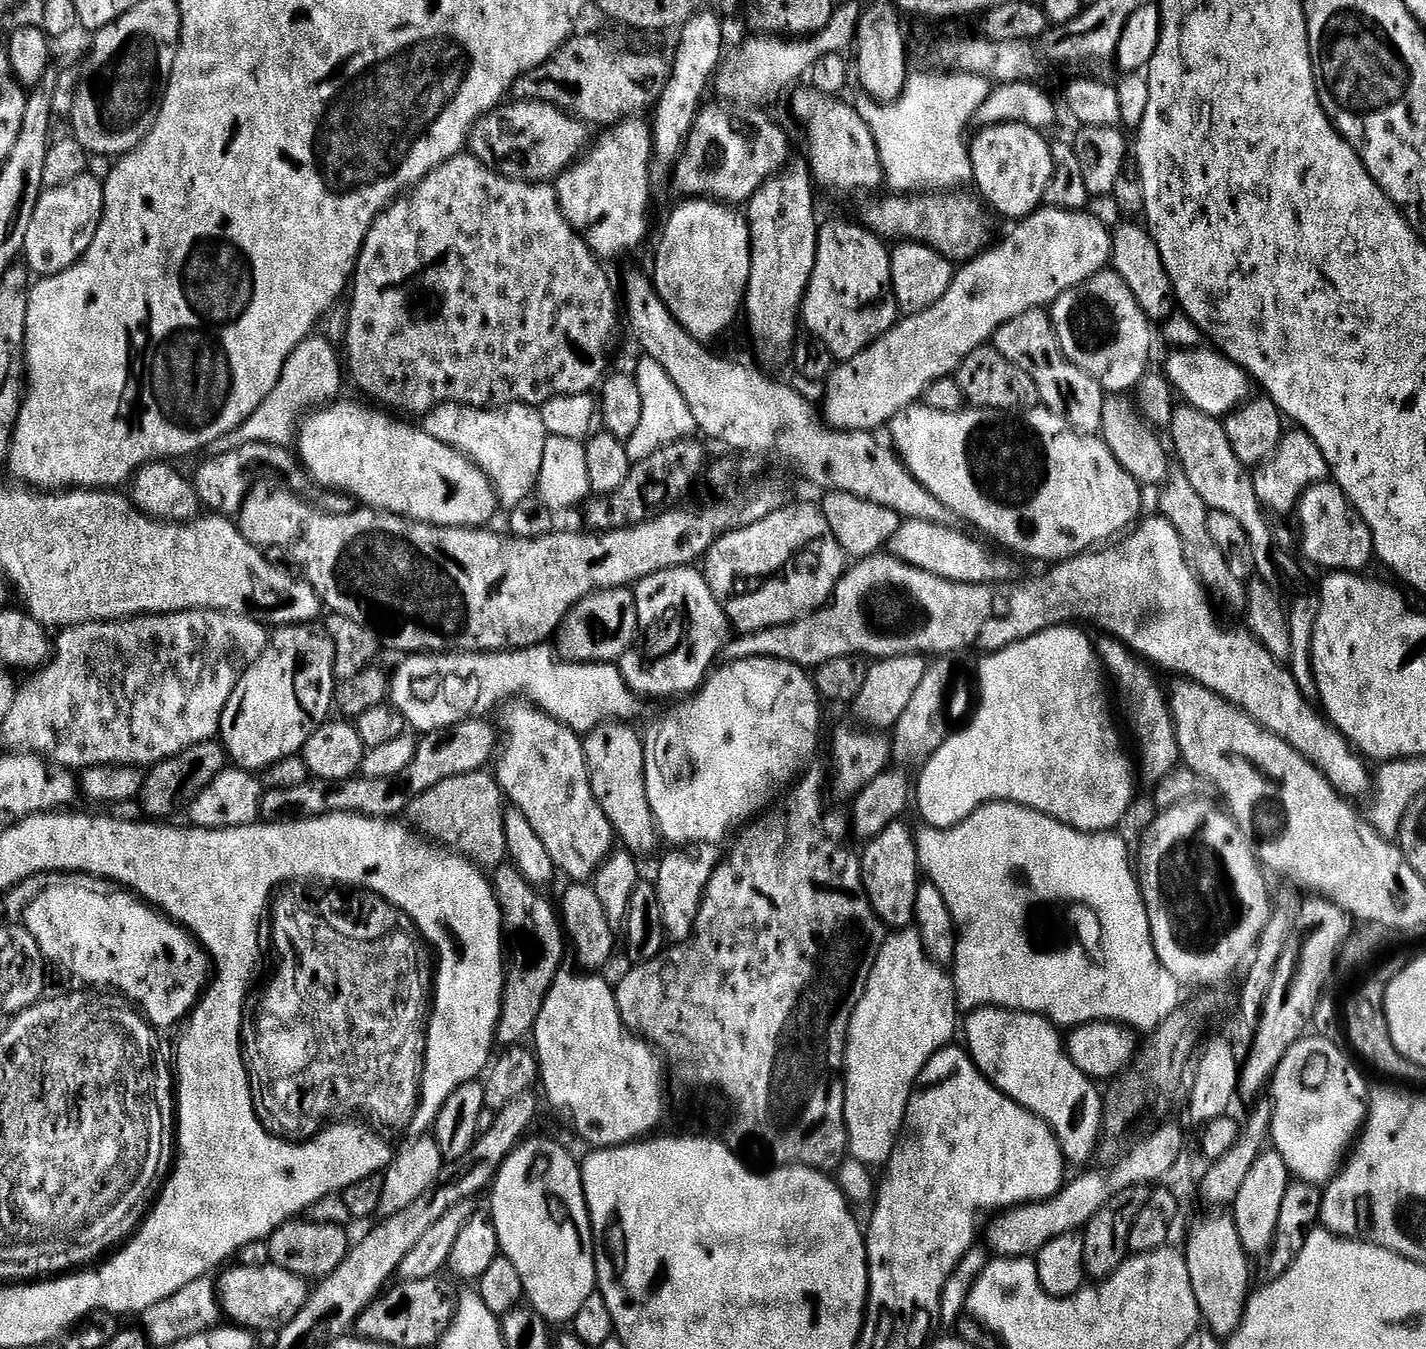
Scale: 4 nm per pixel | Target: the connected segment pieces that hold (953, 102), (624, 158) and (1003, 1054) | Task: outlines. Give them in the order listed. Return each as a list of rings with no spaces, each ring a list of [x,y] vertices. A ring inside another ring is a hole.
[[[928,72],[909,75],[902,94],[888,104],[878,104],[866,95],[855,101],[856,113],[874,134],[889,193],[944,194],[973,183],[972,153],[964,131],[975,121],[976,112],[994,84],[978,74],[940,75],[944,76],[931,76]]]
[[[644,118],[623,120],[603,129],[600,137],[595,137],[594,146],[587,149],[572,167],[561,172],[554,181],[560,199],[560,209],[570,222],[572,231],[588,244],[588,249],[601,261],[609,262],[615,256],[636,248],[648,236],[648,207],[652,204],[652,130]]]
[[[978,1008],[967,1013],[966,1019],[968,1021],[962,1024],[962,1040],[964,1036],[966,1051],[980,1073],[988,1077],[998,1091],[1052,1127],[1052,1133],[1069,1165],[1086,1163],[1096,1148],[1096,1139],[1102,1136],[1104,1098],[1101,1089],[1096,1089],[1099,1088],[1097,1081],[1082,1074],[1082,1070],[1078,1070],[1078,1066],[1074,1066],[1068,1057],[1061,1029],[1046,1016],[1039,1016],[1036,1012],[1017,1012],[1011,1008]]]

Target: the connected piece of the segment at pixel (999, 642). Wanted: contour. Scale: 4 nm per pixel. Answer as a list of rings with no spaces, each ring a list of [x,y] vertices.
[[[1153,514],[1149,520],[1141,519],[1123,538],[1099,550],[1089,550],[1081,556],[1053,563],[1049,568],[1052,568],[1049,572],[1044,572],[1033,580],[1024,580],[1021,584],[963,584],[903,564],[891,554],[865,556],[857,559],[845,571],[842,579],[836,583],[831,601],[823,608],[792,624],[737,635],[737,640],[732,638],[727,641],[726,656],[728,652],[729,661],[785,660],[798,664],[805,670],[815,670],[830,662],[830,658],[839,656],[872,656],[870,658],[879,661],[890,659],[891,656],[923,657],[928,652],[937,652],[937,657],[944,658],[952,654],[948,652],[960,652],[963,648],[981,648],[981,653],[987,654],[999,652],[1042,630],[1085,620],[1086,623],[1101,628],[1104,631],[1101,633],[1122,641],[1149,665],[1177,672],[1177,677],[1187,677],[1195,684],[1217,692],[1223,700],[1240,708],[1261,728],[1282,738],[1299,756],[1306,757],[1341,796],[1353,798],[1352,796],[1369,795],[1369,765],[1357,755],[1344,735],[1305,700],[1298,690],[1298,682],[1294,682],[1287,667],[1273,658],[1243,627],[1224,629],[1216,621],[1216,616],[1212,613],[1213,601],[1208,591],[1201,586],[1192,567],[1184,560],[1182,538],[1178,538],[1178,530],[1170,526],[1165,516]]]

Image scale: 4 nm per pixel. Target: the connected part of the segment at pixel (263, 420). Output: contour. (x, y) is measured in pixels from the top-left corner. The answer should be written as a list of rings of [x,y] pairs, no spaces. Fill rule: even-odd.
[[[313,334],[294,346],[294,354],[290,354],[290,358],[286,358],[286,366],[282,366],[278,386],[274,386],[274,390],[262,398],[262,406],[258,406],[258,410],[254,410],[254,414],[250,414],[242,426],[212,443],[206,450],[208,456],[221,456],[247,444],[291,445],[298,435],[300,421],[309,412],[333,403],[341,395],[340,387],[345,380],[342,375],[342,356],[337,345],[335,348],[331,344],[333,341],[327,335],[324,336]]]

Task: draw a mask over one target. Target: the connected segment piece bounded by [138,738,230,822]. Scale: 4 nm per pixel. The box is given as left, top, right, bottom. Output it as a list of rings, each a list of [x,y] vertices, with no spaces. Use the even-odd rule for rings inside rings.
[[[213,738],[198,742],[162,762],[151,765],[144,772],[142,790],[138,797],[141,813],[156,822],[167,821],[172,818],[168,816],[174,815],[175,812],[183,813],[193,798],[202,790],[206,790],[206,786],[210,786],[210,782],[214,782],[214,778],[218,778],[218,774],[222,774],[229,764],[224,745],[219,739]]]

